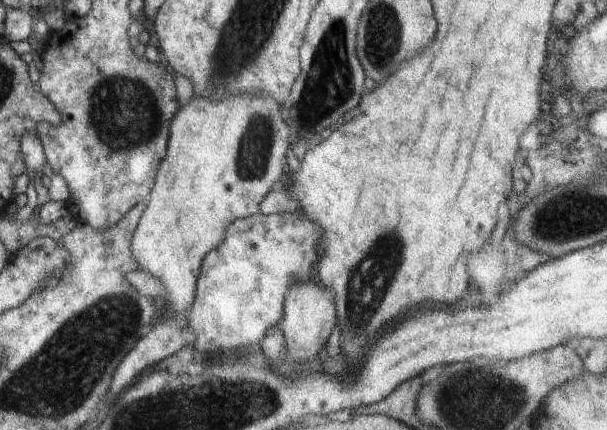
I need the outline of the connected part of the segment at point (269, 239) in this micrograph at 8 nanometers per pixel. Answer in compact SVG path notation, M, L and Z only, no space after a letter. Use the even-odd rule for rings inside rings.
M305 211L295 213L273 213L270 215L264 215L259 212L257 214L245 217L244 219L232 220L232 223L226 228L225 238L223 242L217 248L214 248L211 252L207 253L207 256L203 259L201 270L197 279L196 286L196 297L192 308L187 312L186 320L188 321L188 327L193 331L196 336L196 347L197 352L221 352L221 349L227 358L232 358L232 354L236 352L238 348L245 348L245 345L249 344L260 344L264 339L266 332L275 325L278 326L278 322L282 320L282 312L284 309L284 298L289 290L289 284L295 281L295 276L297 276L298 282L308 282L311 280L311 274L315 270L316 274L316 264L318 263L320 257L320 239L322 238L322 230L306 215Z

